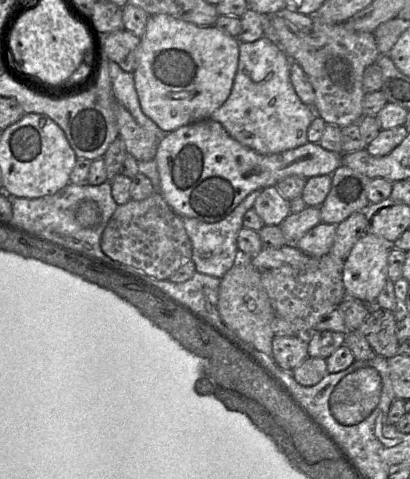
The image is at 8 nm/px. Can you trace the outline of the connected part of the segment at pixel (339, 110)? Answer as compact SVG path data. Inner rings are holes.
M271 16L279 46L306 73L315 93L313 111L326 124L342 128L358 123L363 117L365 69L380 53L373 33L349 31L343 24L325 24L313 20L310 32L302 32L281 16Z

